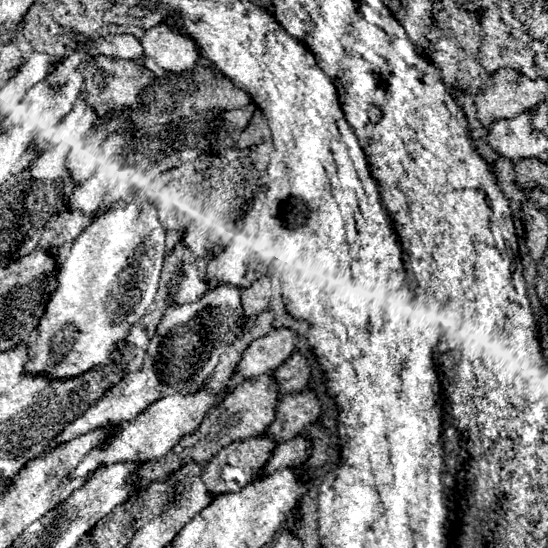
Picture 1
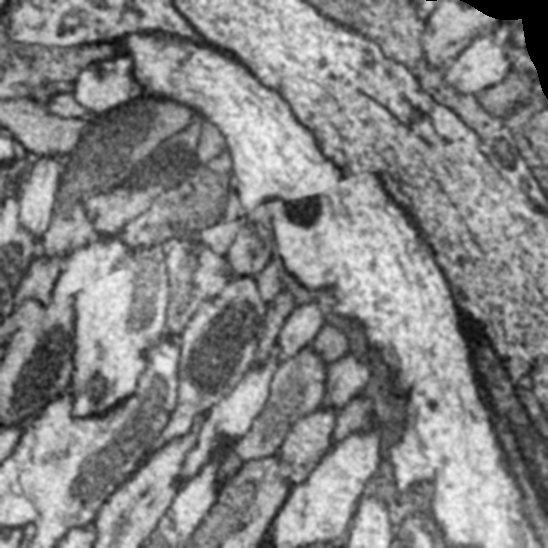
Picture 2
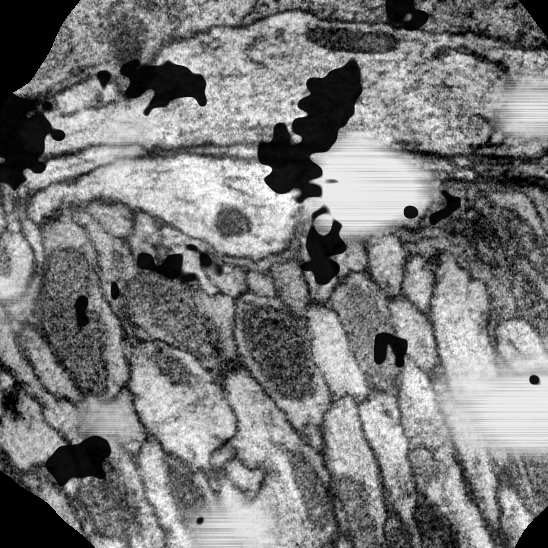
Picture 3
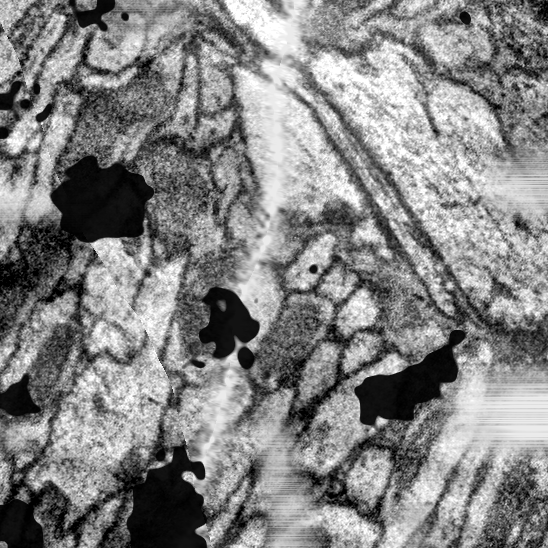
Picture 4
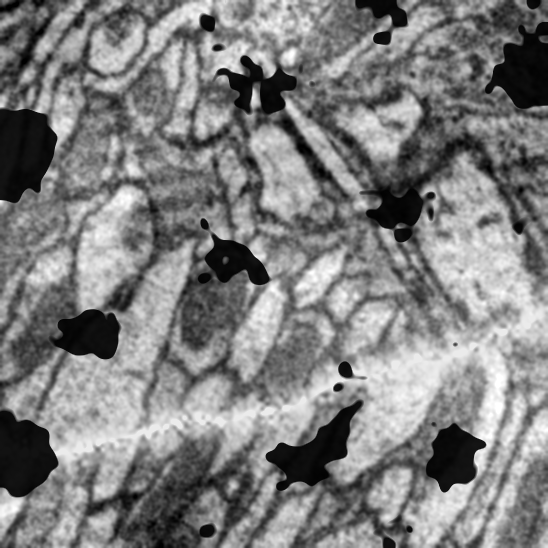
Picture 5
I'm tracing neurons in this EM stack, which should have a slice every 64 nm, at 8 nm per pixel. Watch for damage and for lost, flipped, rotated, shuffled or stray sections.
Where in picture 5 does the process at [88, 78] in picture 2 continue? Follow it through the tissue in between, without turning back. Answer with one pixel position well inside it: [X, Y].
[113, 45]

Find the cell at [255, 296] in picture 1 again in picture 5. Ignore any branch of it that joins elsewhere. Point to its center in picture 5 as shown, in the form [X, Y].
[259, 248]

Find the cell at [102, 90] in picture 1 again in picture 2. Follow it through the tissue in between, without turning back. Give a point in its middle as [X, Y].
[26, 120]

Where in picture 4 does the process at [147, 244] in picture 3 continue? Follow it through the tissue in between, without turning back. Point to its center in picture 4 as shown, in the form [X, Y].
[211, 129]

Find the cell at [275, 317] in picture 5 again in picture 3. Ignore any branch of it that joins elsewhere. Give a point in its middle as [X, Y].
[330, 345]

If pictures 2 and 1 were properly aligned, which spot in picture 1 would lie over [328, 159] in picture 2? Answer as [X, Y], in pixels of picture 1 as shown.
[364, 173]

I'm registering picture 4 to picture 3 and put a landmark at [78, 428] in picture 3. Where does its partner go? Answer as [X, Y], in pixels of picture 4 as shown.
[37, 241]

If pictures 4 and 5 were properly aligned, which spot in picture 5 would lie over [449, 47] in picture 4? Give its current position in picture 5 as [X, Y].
[444, 78]

